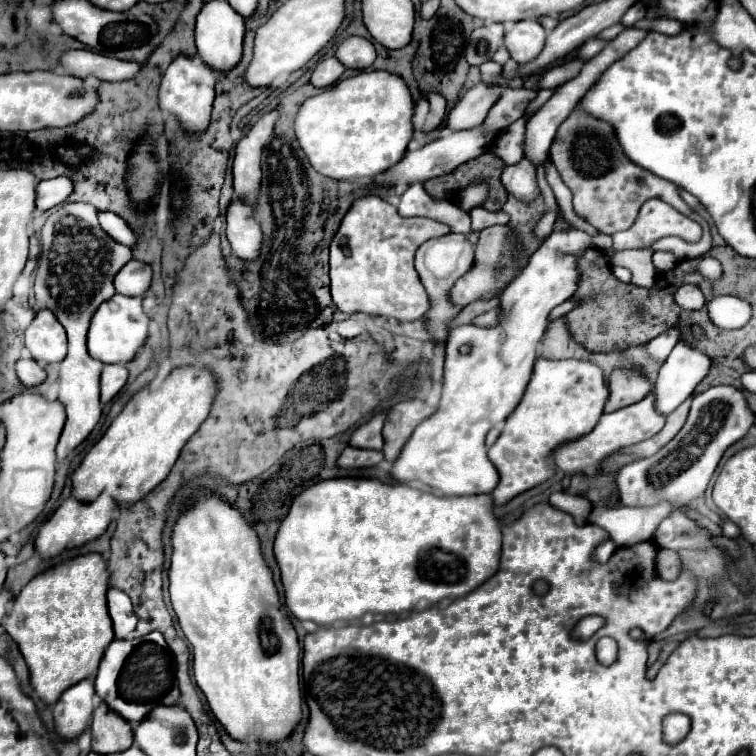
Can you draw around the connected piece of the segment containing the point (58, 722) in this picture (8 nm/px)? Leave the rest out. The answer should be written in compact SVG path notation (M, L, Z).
M90 679L80 681L78 685L66 689L58 703L52 709L54 715L54 731L64 739L72 741L84 733L88 727L88 721L92 717L94 705L94 683Z

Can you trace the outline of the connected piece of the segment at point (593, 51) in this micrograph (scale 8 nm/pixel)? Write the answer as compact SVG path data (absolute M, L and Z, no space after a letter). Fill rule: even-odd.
M588 39L582 47L580 47L580 51L578 51L578 55L576 57L572 57L572 59L592 59L592 57L596 57L602 49L604 49L604 41L602 39Z

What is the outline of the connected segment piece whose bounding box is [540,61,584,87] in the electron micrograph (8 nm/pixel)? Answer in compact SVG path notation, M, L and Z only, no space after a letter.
M570 61L566 67L564 67L564 65L562 65L562 67L554 67L554 69L546 71L546 75L542 77L540 83L542 83L542 87L562 85L562 83L574 79L574 77L580 73L582 65L584 65L584 61Z

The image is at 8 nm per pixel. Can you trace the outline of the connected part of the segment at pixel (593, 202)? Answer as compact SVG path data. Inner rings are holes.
M576 107L574 113L560 125L560 129L554 137L554 143L550 147L550 155L552 155L554 165L558 167L562 181L570 187L570 191L574 195L576 213L582 215L586 221L590 221L600 233L612 235L616 231L628 229L638 217L638 205L642 205L646 199L662 199L668 205L672 205L676 211L684 213L686 217L690 217L702 225L702 239L696 243L688 243L680 237L662 237L652 247L615 253L614 265L628 267L632 271L632 275L636 275L638 263L650 261L654 251L672 251L680 259L698 259L710 251L712 237L710 237L708 223L682 201L676 185L672 185L666 179L656 177L654 173L648 173L646 169L640 169L638 165L628 161L626 155L622 153L622 147L618 145L610 125L606 125L598 119L592 119L580 107Z

